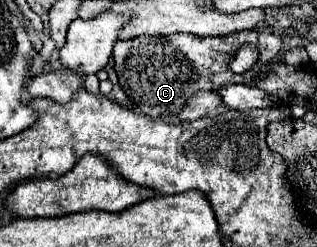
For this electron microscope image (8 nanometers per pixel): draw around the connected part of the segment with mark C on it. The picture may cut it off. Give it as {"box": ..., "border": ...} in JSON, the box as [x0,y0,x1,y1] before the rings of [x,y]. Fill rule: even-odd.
{"box":[114,30,282,122],"border":[[[248,30],[248,32],[234,32],[228,36],[216,38],[202,38],[196,34],[172,34],[172,36],[138,36],[126,42],[114,44],[114,62],[116,74],[120,78],[122,90],[134,102],[140,114],[150,118],[162,118],[166,122],[176,122],[174,118],[186,106],[188,98],[194,96],[198,90],[212,90],[216,92],[220,86],[226,84],[250,84],[260,74],[260,70],[270,64],[276,54],[280,52],[282,36],[276,32],[264,30]],[[242,44],[252,44],[258,48],[258,62],[244,74],[236,74],[230,70],[230,60],[234,52]]]}

